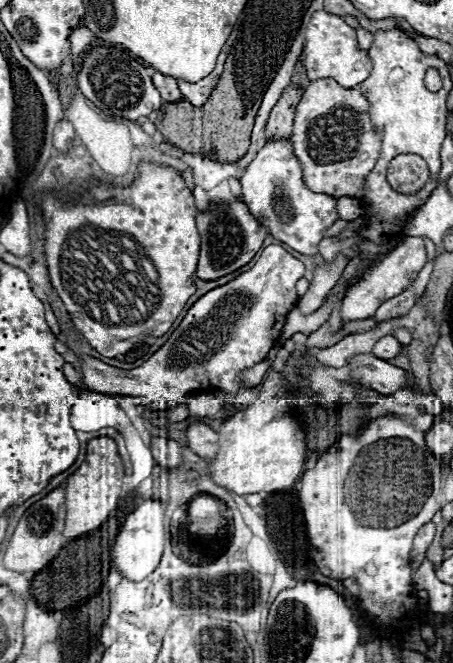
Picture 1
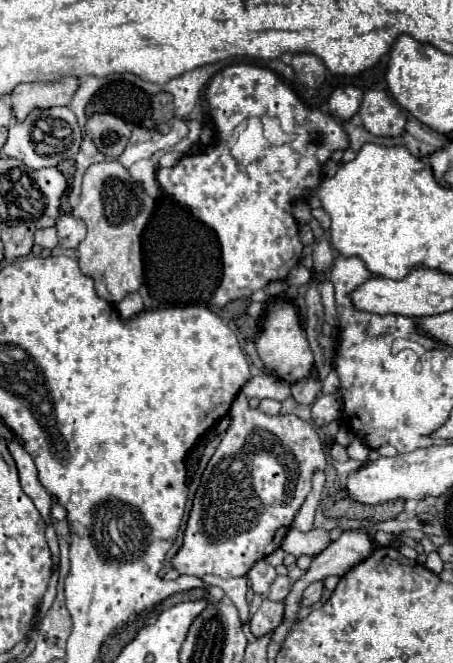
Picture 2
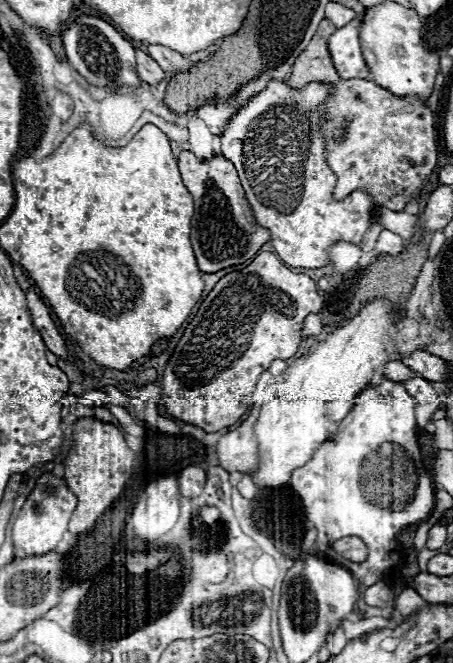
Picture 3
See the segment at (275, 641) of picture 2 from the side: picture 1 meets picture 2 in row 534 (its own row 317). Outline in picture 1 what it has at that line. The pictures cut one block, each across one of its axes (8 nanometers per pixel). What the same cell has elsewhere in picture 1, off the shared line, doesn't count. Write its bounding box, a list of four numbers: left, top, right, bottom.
[340,236,426,322]

